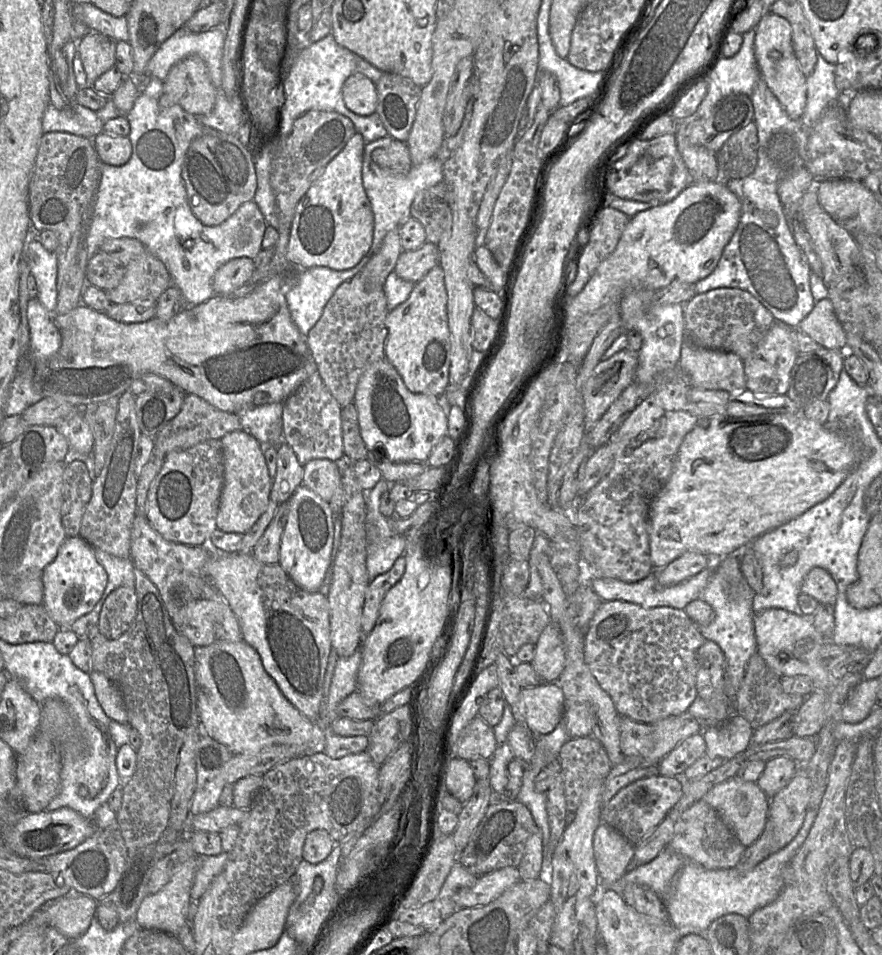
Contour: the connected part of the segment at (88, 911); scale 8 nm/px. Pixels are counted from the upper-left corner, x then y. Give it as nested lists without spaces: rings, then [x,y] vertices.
[[[71,891],[49,903],[47,925],[68,938],[82,936],[96,916],[97,901],[82,893]]]

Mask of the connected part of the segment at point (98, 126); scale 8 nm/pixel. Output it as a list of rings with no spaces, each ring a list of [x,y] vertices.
[[[67,42],[62,51],[68,65],[68,78],[62,91],[69,103],[65,109],[57,109],[51,103],[45,109],[42,118],[42,131],[67,132],[79,135],[88,139],[103,132],[103,123],[118,117],[121,113],[117,110],[111,98],[103,108],[94,112],[79,104],[74,98],[78,91],[78,85],[73,73],[73,59],[77,52],[77,42]]]

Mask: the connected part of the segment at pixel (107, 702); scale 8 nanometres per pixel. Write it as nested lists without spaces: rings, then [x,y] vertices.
[[[92,670],[91,680],[96,696],[107,716],[119,723],[129,724],[127,709],[120,689],[102,672]]]

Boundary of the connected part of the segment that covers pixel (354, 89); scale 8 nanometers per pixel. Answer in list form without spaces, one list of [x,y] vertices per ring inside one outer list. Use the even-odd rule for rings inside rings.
[[[357,73],[351,75],[342,87],[345,105],[360,116],[376,113],[378,94],[375,83],[367,76]]]

